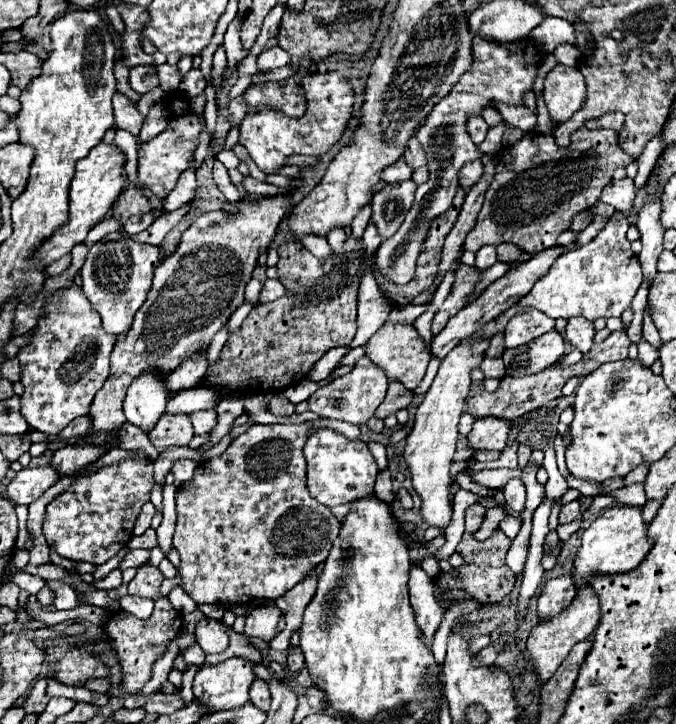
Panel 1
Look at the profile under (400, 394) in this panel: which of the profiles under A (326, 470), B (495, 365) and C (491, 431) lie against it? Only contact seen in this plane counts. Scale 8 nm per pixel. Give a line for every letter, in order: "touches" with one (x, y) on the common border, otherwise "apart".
A: apart
B: apart
C: apart

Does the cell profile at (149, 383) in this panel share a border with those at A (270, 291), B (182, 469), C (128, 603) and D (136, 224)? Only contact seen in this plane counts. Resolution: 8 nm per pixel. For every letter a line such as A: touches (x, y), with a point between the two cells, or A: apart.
A: apart
B: apart
C: apart
D: apart

